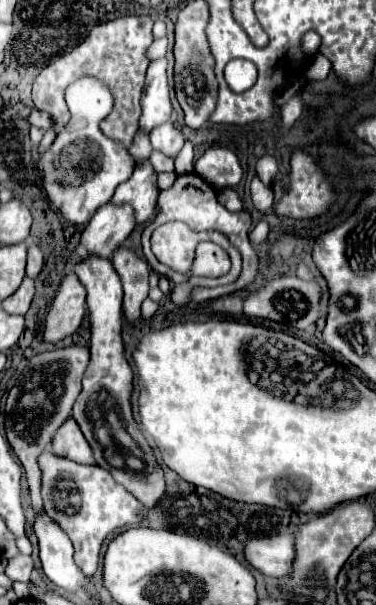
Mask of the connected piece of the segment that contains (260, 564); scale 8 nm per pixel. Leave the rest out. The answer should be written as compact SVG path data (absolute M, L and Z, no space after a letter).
M276 534L270 538L256 538L246 544L246 560L266 576L286 578L292 572L296 558L294 536Z

